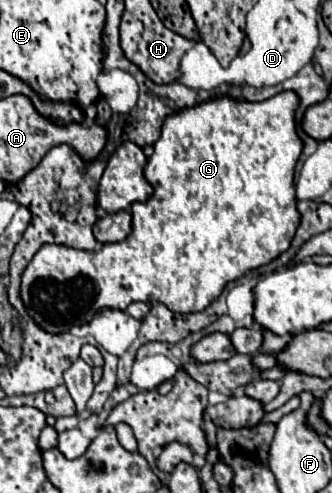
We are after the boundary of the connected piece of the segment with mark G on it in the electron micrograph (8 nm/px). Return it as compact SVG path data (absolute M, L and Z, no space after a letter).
M281 91L279 95L259 101L259 103L239 101L229 95L223 95L217 99L203 101L195 107L185 107L185 109L169 115L163 123L161 137L153 145L155 151L145 165L145 177L153 185L153 195L143 203L131 205L131 213L133 213L131 235L125 241L105 243L99 251L81 251L81 249L73 249L67 245L43 245L37 251L37 255L31 259L31 263L27 265L27 269L23 273L23 281L21 281L21 299L23 299L29 315L35 319L35 323L39 323L45 331L59 333L75 323L91 321L91 315L95 315L95 311L99 311L103 307L123 311L123 309L127 309L129 303L135 303L135 301L145 301L145 303L161 301L175 313L203 311L203 307L207 307L207 303L211 303L211 299L215 299L215 295L221 295L223 287L229 281L235 281L239 275L245 275L251 269L271 263L279 253L287 251L291 245L291 239L299 227L299 221L301 221L301 215L299 215L297 203L295 203L295 165L297 165L297 159L303 149L303 141L299 139L297 125L295 125L297 107L299 107L299 97L295 95L295 91Z

